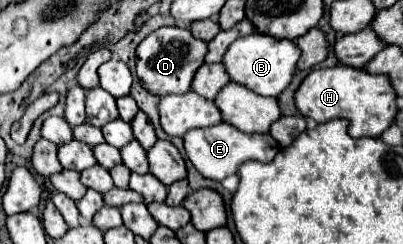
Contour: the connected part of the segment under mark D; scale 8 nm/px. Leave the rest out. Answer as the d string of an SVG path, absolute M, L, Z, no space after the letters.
M165 26L165 28L155 30L153 34L149 34L137 46L135 72L137 72L141 86L155 96L185 94L191 88L191 80L193 80L197 68L203 64L205 54L207 54L207 44L203 40L193 38L187 28Z

